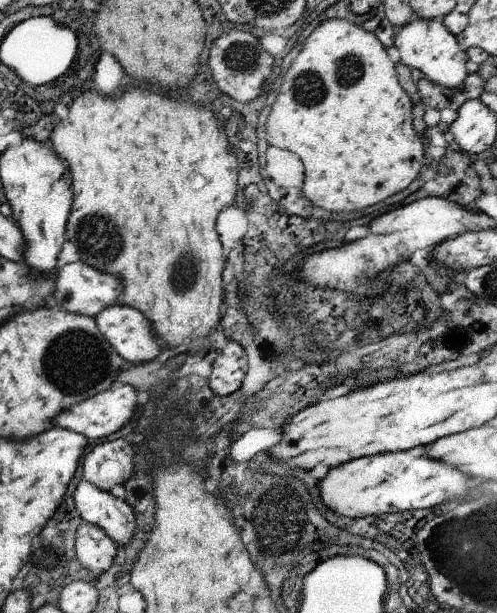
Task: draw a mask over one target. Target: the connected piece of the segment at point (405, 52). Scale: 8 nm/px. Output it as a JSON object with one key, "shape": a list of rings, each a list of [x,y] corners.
{"shape":[[[421,19],[421,21],[409,21],[401,29],[395,31],[393,37],[393,51],[399,63],[407,65],[411,71],[419,69],[425,79],[439,83],[441,87],[453,89],[463,83],[463,79],[469,75],[465,71],[465,63],[469,61],[465,49],[459,45],[457,37],[451,35],[441,19]]]}

